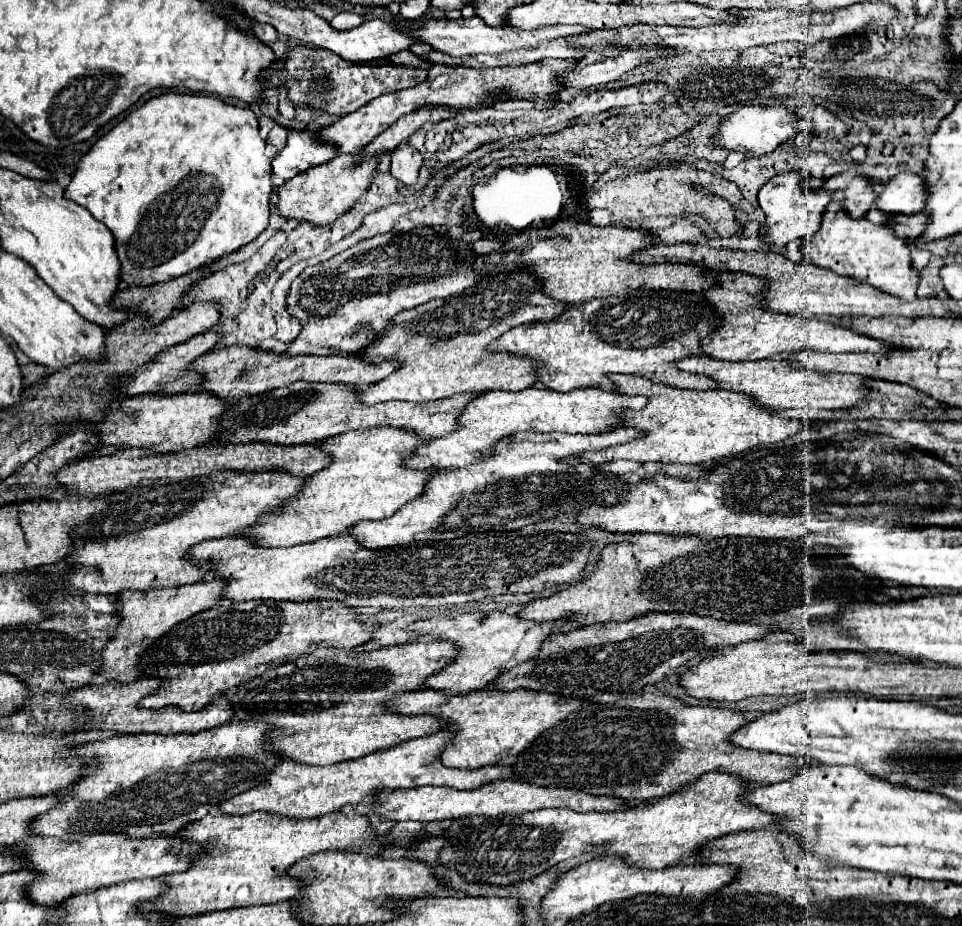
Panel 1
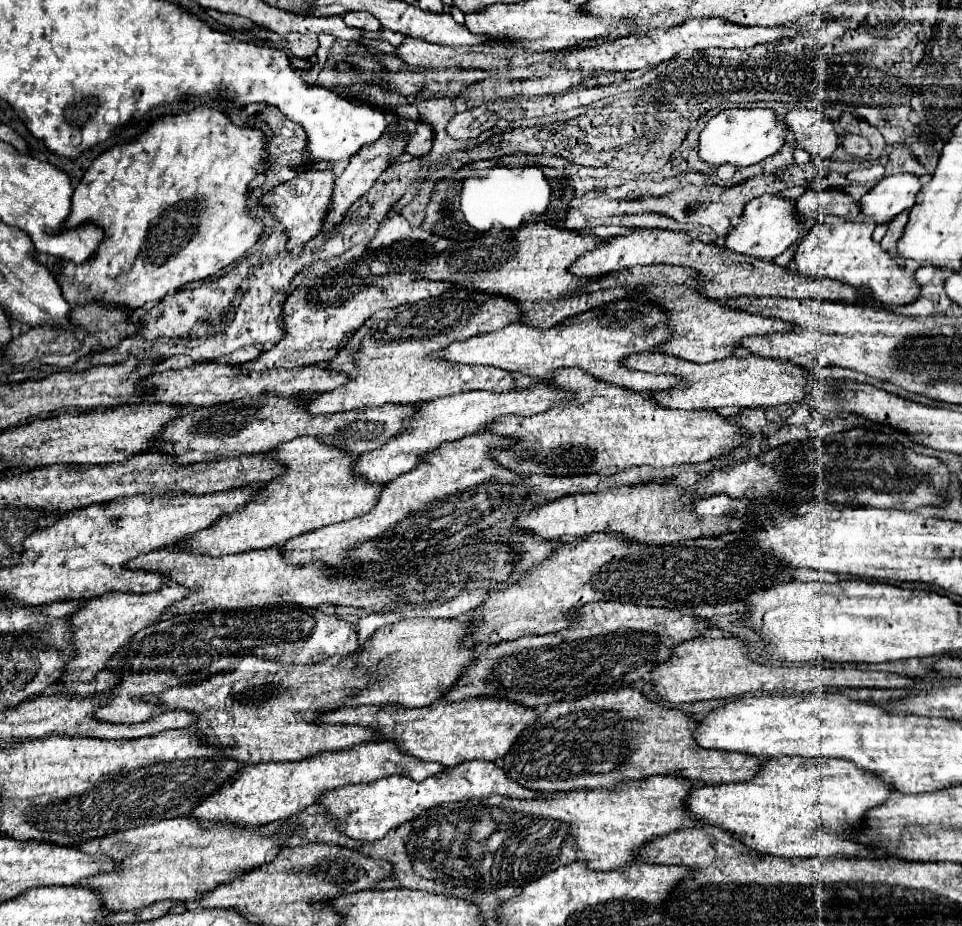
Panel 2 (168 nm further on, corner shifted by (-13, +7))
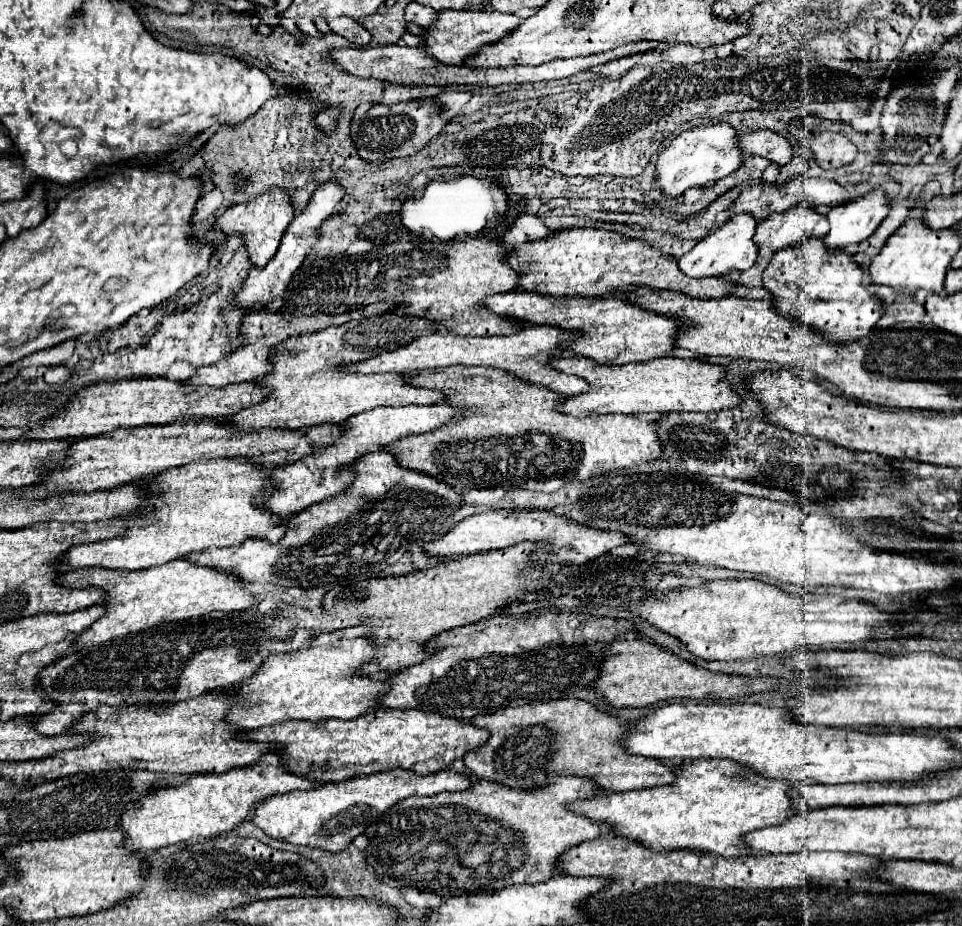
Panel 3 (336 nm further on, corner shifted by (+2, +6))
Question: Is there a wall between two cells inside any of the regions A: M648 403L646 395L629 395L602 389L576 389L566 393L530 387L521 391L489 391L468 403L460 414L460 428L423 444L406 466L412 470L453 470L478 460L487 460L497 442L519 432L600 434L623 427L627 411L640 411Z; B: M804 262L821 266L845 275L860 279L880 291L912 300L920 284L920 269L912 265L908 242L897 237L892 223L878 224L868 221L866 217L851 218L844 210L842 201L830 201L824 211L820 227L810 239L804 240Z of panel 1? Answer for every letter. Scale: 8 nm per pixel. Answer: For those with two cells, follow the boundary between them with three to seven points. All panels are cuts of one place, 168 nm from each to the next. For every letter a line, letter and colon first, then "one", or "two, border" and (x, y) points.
A: one
B: one

